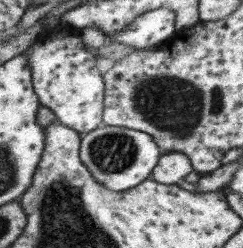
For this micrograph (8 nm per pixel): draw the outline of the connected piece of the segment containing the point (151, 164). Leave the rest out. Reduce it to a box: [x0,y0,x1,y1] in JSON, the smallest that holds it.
[80,125,162,191]

